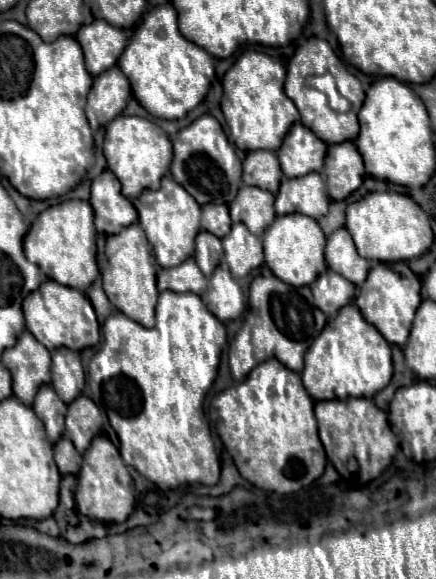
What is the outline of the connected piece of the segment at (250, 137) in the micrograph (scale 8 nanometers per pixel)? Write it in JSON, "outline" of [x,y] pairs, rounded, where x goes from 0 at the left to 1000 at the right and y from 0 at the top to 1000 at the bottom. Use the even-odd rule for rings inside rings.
{"outline":[[[560,90],[518,124],[509,149],[509,193],[528,221],[528,238],[550,259],[638,259],[661,221],[688,207],[683,187],[651,159],[656,114],[601,90]]]}

